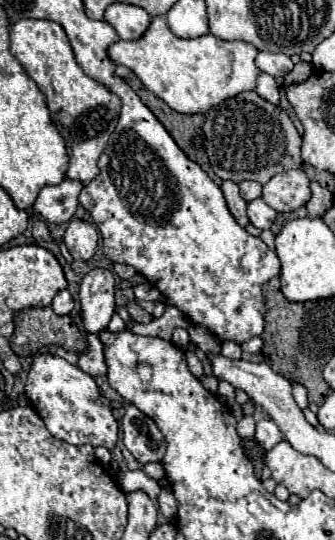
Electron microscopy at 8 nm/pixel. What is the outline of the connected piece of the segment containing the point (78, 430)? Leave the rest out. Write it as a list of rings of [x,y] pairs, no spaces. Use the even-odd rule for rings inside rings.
[[[49,353],[37,355],[27,375],[25,395],[31,407],[41,415],[53,437],[69,441],[71,445],[91,443],[95,447],[99,445],[107,449],[115,447],[119,425],[111,415],[109,399],[105,399],[105,395],[99,391],[91,375],[83,373],[79,367],[71,365],[63,357]]]

